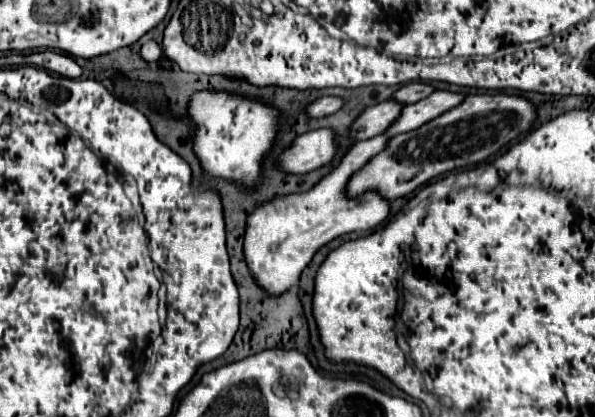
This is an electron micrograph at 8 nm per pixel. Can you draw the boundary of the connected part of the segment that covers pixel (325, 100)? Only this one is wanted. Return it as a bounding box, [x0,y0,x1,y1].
[307,97,345,117]

